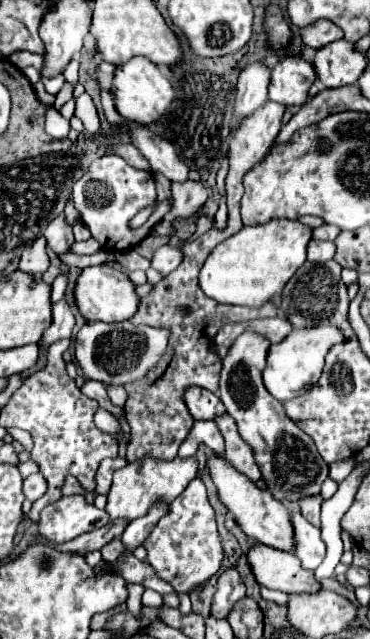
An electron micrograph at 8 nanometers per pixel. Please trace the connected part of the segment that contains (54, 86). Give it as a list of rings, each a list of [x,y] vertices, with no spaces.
[[[60,74],[57,77],[53,78],[42,77],[41,80],[45,87],[45,90],[52,95],[56,95],[65,83],[63,74]]]

